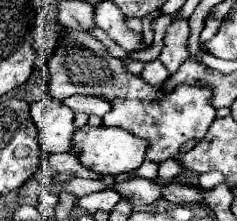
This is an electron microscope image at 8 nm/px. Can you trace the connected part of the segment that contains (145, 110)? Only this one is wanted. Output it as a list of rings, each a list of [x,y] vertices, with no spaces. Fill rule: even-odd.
[[[66,31],[48,63],[50,93],[64,101],[70,95],[98,95],[112,103],[112,111],[104,115],[104,125],[116,125],[136,137],[150,141],[146,159],[162,163],[178,155],[178,149],[190,139],[202,139],[216,119],[216,109],[210,105],[212,91],[204,87],[178,85],[172,93],[164,93],[148,85],[142,77],[128,75],[124,63],[108,55],[106,47],[84,31]],[[154,125],[154,133],[152,133]]]

